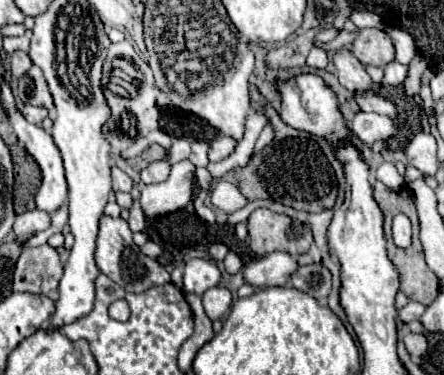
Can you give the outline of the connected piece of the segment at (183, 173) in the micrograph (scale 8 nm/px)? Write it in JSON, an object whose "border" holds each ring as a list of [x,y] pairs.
{"border":[[[180,161],[172,165],[166,181],[140,187],[140,207],[146,217],[160,217],[186,207],[192,201],[194,165]]]}

